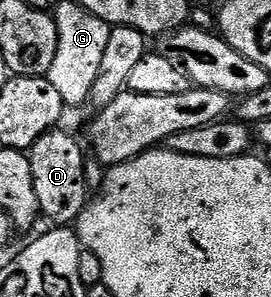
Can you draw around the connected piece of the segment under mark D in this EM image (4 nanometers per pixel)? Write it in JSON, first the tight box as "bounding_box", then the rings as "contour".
{"bounding_box":[30,128,90,227],"contour":[[[57,128],[39,138],[30,151],[34,193],[38,196],[40,213],[45,219],[49,218],[52,221],[49,223],[56,226],[71,227],[90,201],[90,187],[84,171],[86,150],[81,146],[64,131],[64,128]]]}

